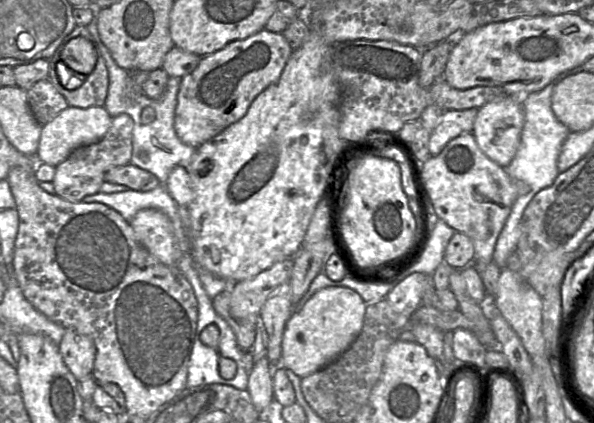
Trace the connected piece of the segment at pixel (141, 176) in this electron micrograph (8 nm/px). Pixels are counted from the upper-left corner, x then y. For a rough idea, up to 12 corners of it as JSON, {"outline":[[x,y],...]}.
{"outline":[[130,163],[107,171],[104,181],[148,192],[161,185]]}

